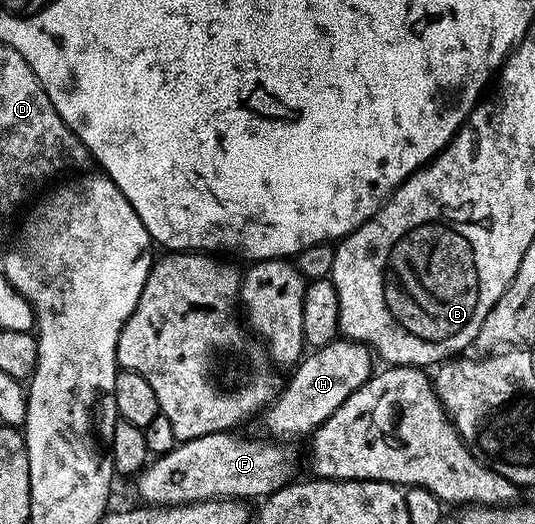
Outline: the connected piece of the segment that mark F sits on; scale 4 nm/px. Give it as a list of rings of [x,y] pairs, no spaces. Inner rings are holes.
[[[234,432],[208,433],[181,442],[170,453],[155,457],[135,475],[139,498],[147,505],[181,506],[219,498],[263,500],[293,481],[298,458],[292,445],[240,438]]]

